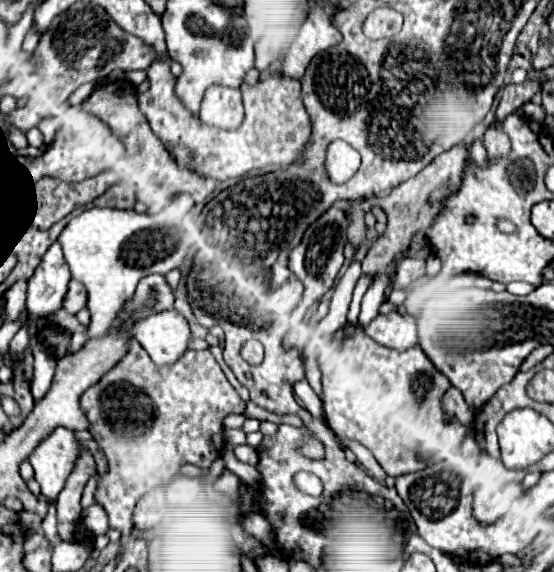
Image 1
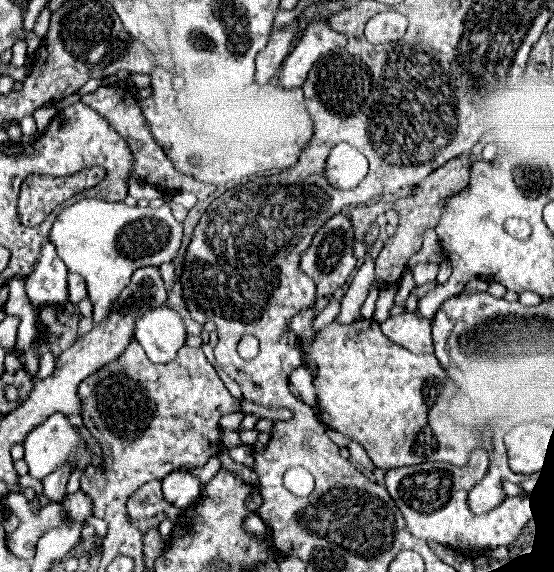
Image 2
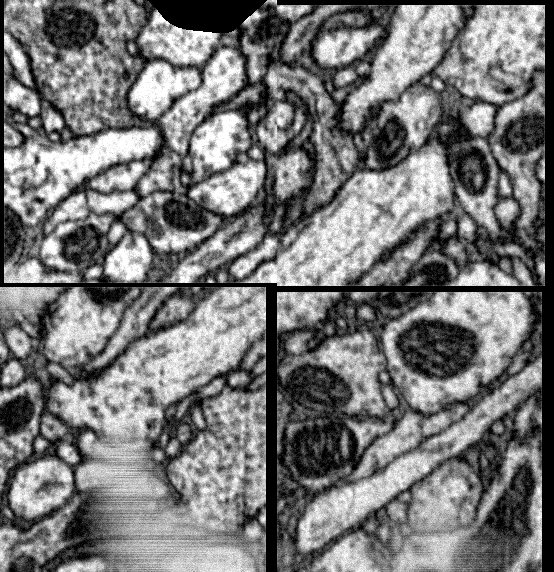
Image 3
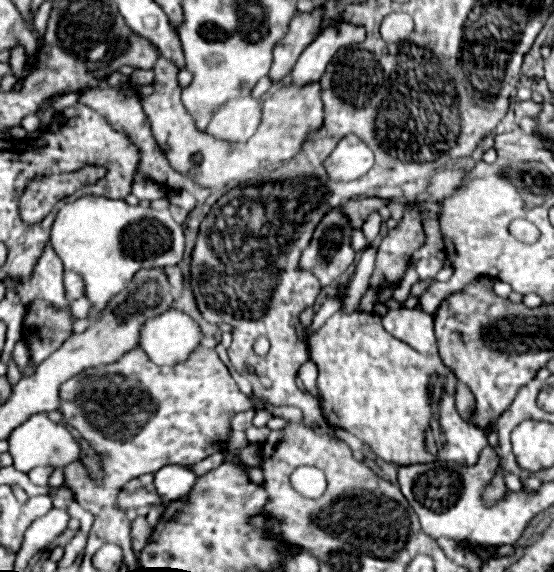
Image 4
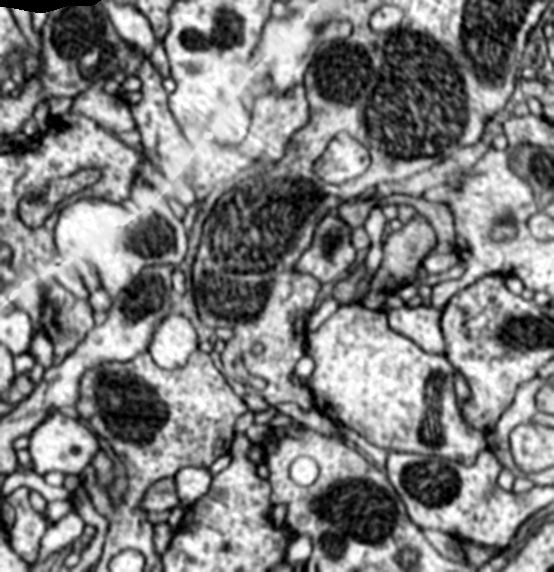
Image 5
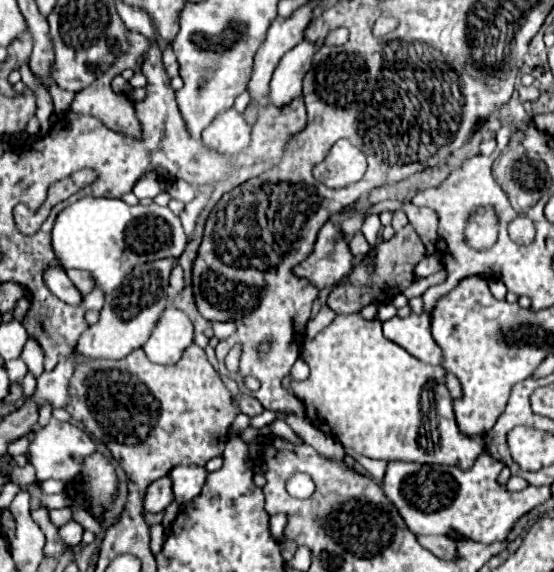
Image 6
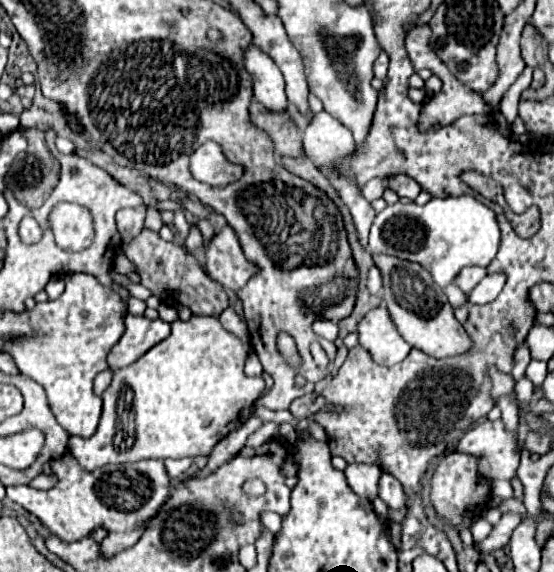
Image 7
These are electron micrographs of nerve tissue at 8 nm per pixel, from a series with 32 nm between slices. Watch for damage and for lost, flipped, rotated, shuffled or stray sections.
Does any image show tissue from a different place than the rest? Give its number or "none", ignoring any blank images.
3

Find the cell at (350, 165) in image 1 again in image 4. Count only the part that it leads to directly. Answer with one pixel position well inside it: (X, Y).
(351, 159)

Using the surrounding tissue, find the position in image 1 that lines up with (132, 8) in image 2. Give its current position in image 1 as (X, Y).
(126, 5)

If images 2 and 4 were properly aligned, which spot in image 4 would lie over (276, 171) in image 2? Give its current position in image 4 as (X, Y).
(279, 167)

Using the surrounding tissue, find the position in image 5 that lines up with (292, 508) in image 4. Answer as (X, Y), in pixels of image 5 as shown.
(290, 497)

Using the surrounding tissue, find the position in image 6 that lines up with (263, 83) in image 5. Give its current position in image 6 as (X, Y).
(264, 92)

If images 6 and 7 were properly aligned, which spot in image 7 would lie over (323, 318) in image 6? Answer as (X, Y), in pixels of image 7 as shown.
(230, 318)

